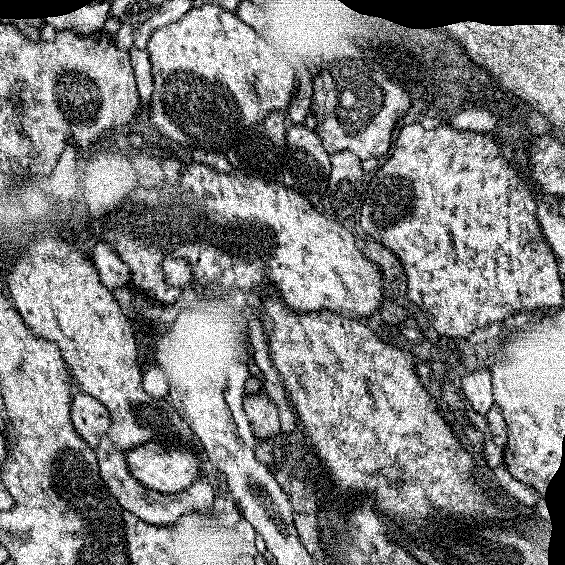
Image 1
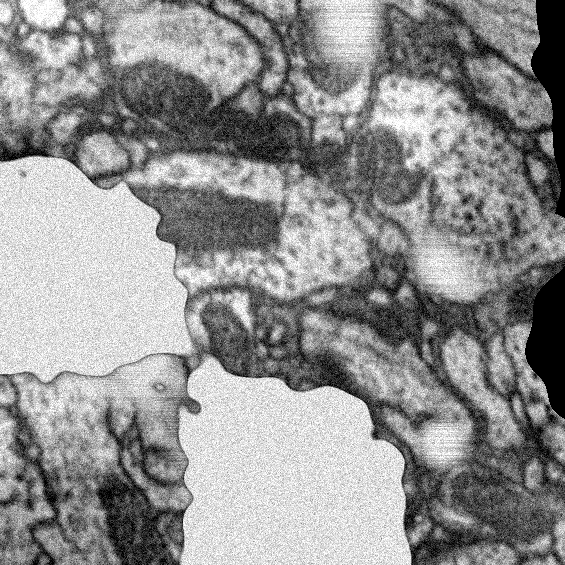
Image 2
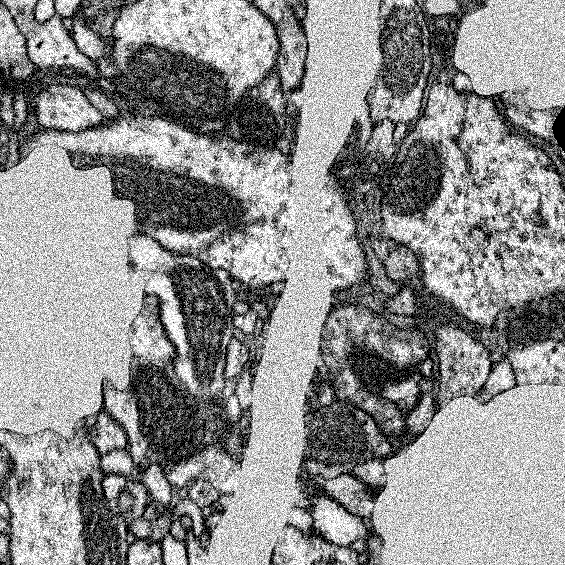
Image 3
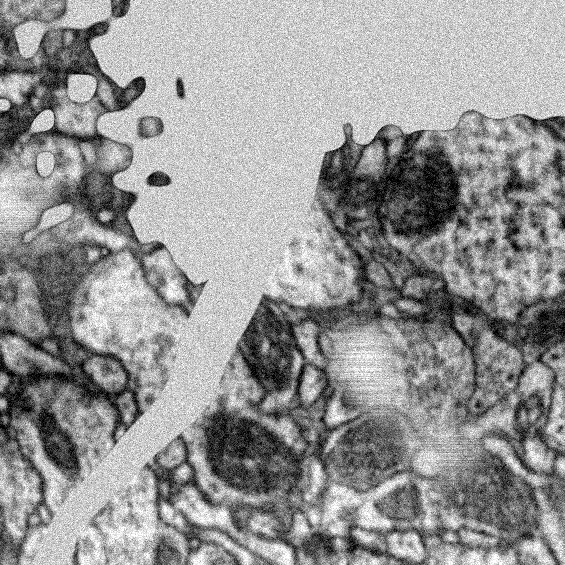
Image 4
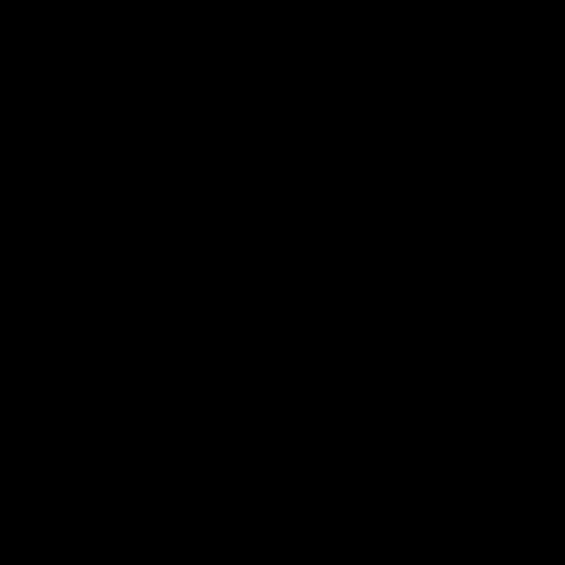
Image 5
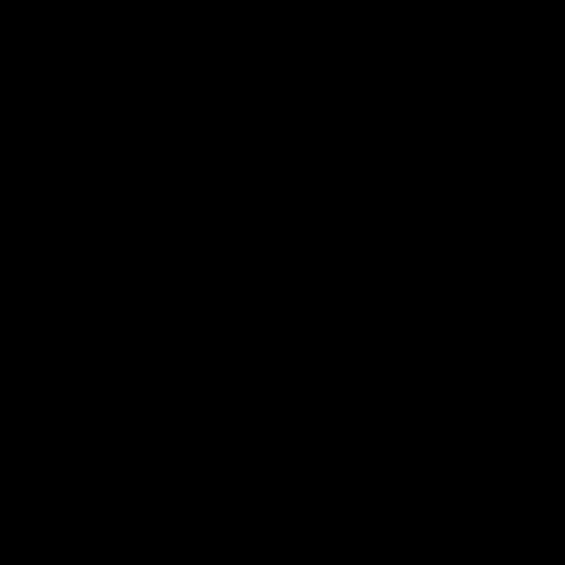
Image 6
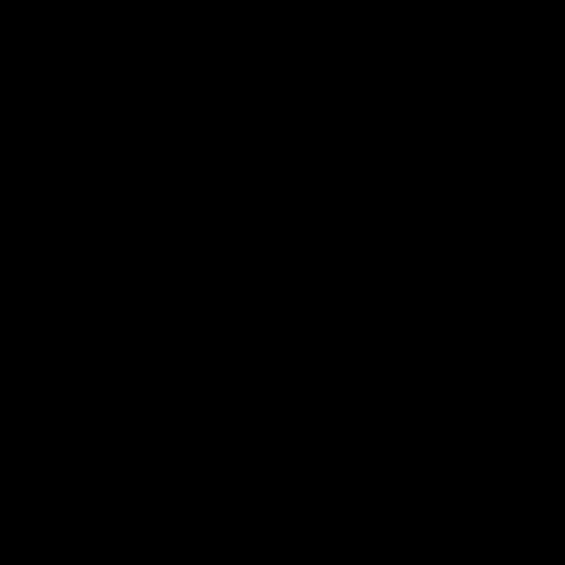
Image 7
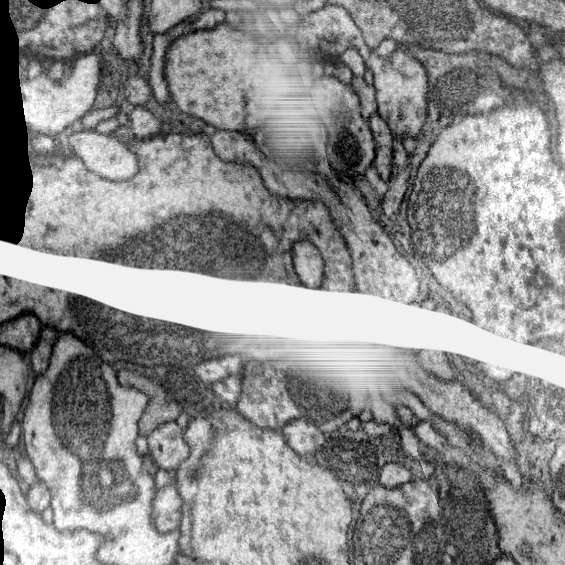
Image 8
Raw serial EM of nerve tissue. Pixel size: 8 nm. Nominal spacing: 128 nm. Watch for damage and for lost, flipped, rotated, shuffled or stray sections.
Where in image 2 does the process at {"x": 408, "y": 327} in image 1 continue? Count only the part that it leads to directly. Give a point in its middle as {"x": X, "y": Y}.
{"x": 406, "y": 296}

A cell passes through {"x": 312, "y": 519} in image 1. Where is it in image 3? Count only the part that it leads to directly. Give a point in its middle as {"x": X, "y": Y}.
{"x": 377, "y": 474}

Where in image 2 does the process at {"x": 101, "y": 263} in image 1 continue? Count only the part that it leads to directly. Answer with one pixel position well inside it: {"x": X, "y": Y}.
{"x": 216, "y": 331}

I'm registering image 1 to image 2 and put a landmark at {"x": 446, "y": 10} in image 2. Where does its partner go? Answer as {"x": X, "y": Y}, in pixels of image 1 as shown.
{"x": 498, "y": 68}

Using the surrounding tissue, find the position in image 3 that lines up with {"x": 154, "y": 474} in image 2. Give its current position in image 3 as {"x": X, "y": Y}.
{"x": 111, "y": 436}

